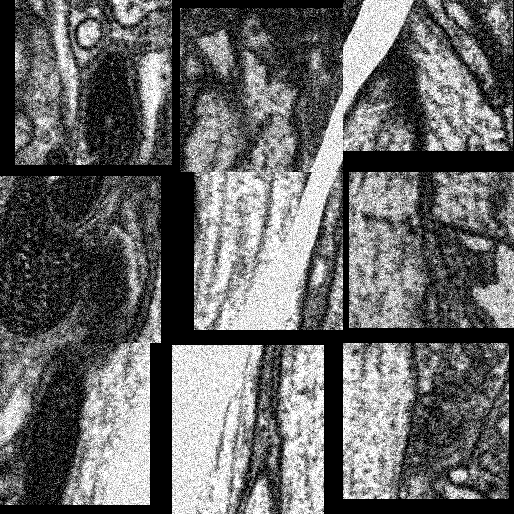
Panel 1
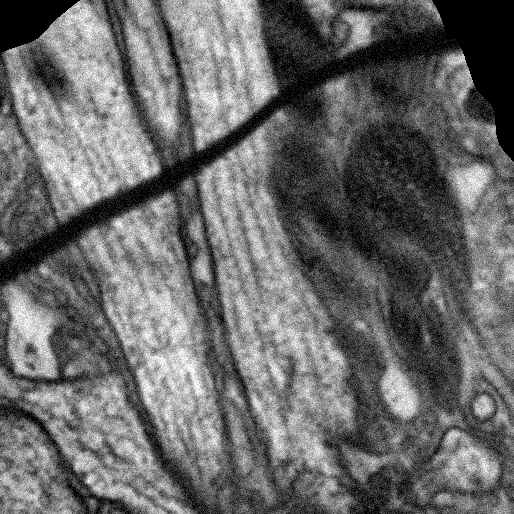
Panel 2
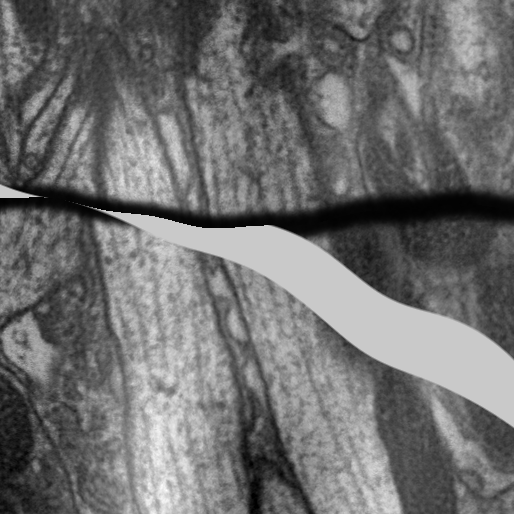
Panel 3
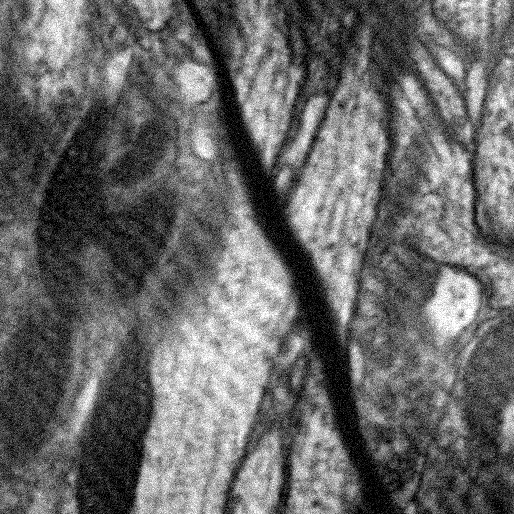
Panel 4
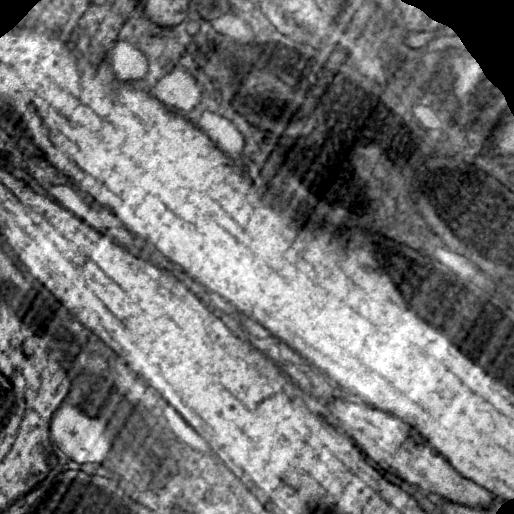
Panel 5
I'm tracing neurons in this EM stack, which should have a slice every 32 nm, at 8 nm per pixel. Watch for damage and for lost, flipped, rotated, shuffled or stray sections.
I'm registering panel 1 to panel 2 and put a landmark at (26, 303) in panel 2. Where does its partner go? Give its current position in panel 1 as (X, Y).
(503, 318)

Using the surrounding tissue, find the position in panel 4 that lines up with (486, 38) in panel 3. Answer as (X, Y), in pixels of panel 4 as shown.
(39, 38)

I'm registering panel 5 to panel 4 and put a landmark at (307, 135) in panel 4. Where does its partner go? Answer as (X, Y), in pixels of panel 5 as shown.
(84, 215)

